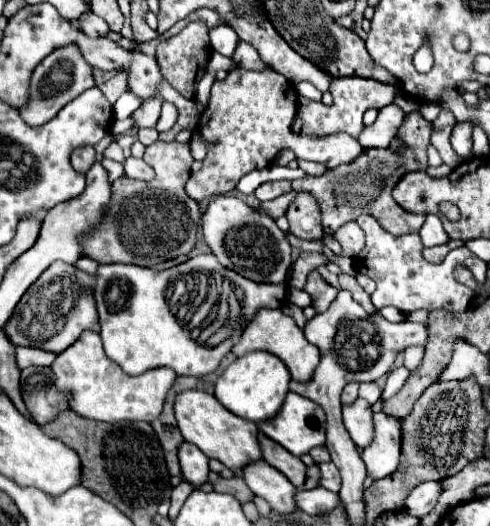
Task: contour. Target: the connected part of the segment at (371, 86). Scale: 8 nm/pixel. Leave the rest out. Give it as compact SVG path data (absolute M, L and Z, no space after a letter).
M351 76L351 78L333 78L329 92L333 94L331 106L325 106L321 102L313 102L307 98L299 98L299 116L303 118L303 134L325 136L325 134L333 134L333 132L347 132L349 136L357 138L361 134L361 130L365 128L365 124L363 124L365 110L369 110L369 108L379 110L379 108L391 104L397 88L383 84L383 82L369 80L369 78Z

